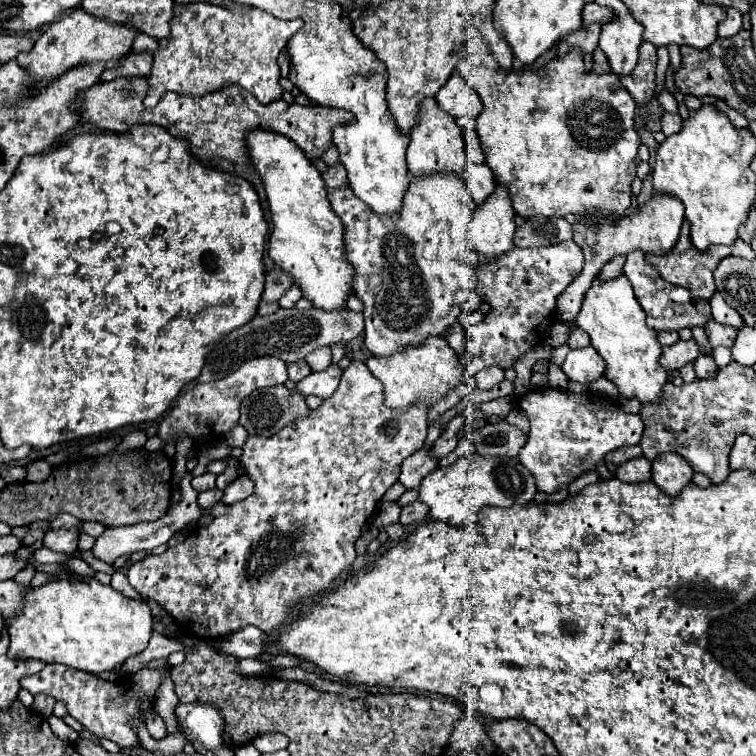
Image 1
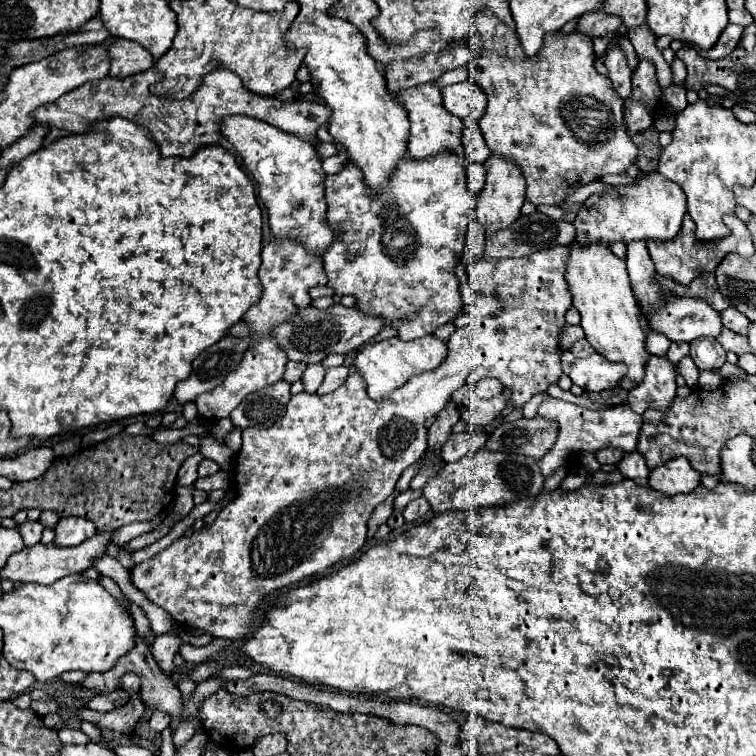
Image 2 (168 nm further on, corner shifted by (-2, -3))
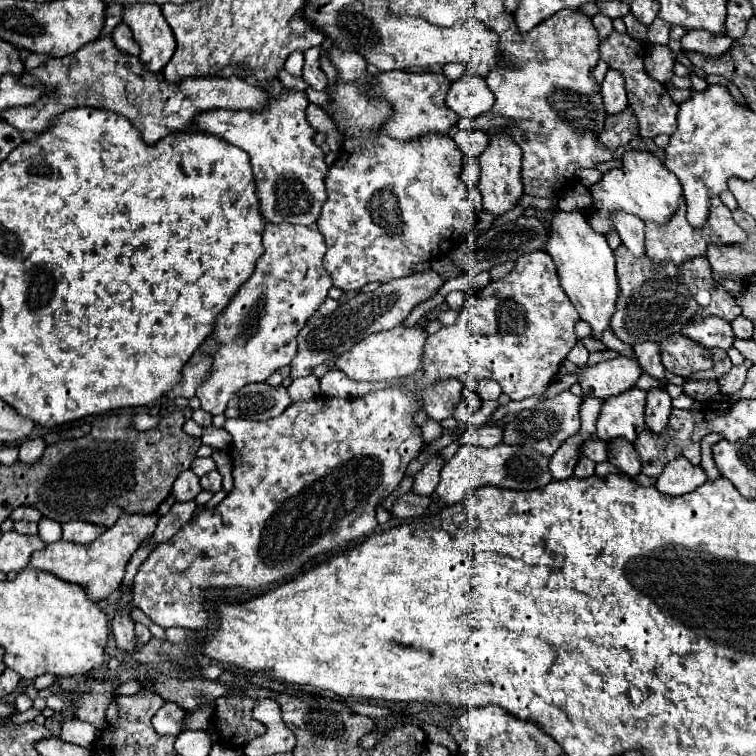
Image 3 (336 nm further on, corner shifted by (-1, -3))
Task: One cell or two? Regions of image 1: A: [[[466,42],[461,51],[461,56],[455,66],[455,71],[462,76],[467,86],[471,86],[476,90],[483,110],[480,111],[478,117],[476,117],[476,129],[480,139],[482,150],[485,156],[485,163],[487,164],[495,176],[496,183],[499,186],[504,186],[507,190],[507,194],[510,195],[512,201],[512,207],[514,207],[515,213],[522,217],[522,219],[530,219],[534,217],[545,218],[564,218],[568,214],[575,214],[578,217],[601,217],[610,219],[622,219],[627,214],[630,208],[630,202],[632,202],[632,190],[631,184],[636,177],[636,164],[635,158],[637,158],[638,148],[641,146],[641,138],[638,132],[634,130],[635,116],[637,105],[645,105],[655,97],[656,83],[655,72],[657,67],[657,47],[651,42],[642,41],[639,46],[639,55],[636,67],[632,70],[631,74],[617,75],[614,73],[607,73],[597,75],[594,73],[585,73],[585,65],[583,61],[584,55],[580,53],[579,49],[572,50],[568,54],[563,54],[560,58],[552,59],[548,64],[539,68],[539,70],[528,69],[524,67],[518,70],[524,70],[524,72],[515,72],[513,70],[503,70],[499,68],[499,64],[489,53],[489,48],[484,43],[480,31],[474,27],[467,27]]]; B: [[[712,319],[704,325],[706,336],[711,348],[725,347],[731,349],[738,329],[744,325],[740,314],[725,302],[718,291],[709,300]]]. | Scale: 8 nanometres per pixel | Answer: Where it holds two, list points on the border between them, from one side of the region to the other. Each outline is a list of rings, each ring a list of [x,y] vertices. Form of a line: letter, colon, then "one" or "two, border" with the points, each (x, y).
A: two, border (620, 76), (621, 83), (637, 104)
B: two, border (712, 319), (720, 323), (732, 325), (737, 329)

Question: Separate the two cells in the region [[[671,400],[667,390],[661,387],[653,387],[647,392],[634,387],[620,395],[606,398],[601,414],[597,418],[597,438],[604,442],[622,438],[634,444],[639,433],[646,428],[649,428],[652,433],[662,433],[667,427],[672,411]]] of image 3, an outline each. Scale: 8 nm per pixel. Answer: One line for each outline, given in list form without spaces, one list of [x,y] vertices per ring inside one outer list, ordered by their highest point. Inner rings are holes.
[[[635,387],[606,398],[597,418],[597,438],[604,442],[622,438],[634,444],[639,433],[646,429],[645,404],[646,391]]]
[[[653,387],[646,392],[645,426],[652,433],[662,433],[667,427],[672,411],[671,400],[667,390],[661,387]]]

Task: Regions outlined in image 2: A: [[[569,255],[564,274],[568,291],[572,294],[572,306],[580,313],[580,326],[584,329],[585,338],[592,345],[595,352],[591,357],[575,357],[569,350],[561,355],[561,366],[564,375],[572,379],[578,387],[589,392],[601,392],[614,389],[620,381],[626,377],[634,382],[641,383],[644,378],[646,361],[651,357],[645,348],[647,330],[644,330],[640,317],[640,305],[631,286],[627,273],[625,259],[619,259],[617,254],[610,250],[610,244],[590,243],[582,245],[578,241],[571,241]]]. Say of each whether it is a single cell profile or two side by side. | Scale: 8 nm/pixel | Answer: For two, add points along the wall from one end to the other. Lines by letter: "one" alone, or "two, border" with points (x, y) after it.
A: two, border (594, 352), (598, 352), (610, 361), (623, 362), (626, 367), (625, 376)

